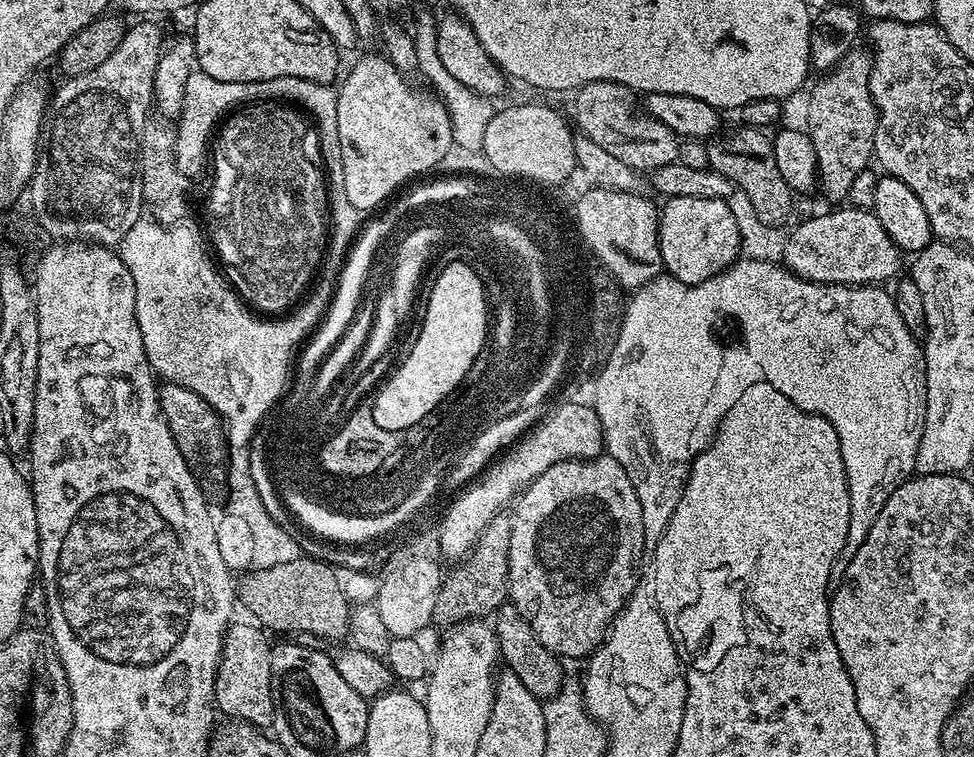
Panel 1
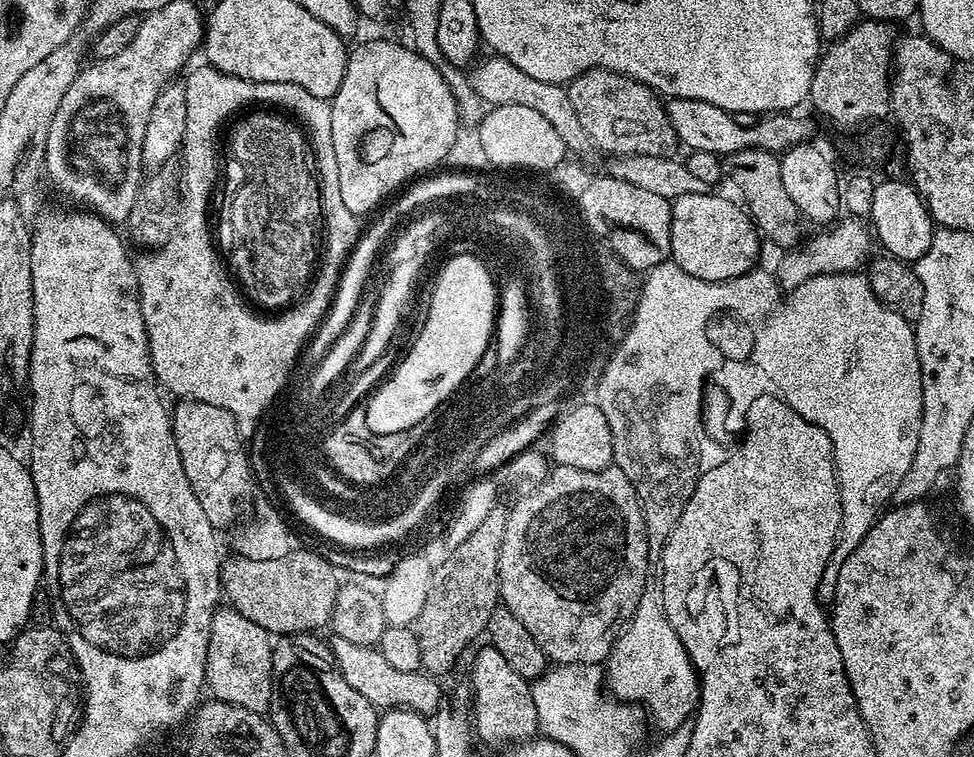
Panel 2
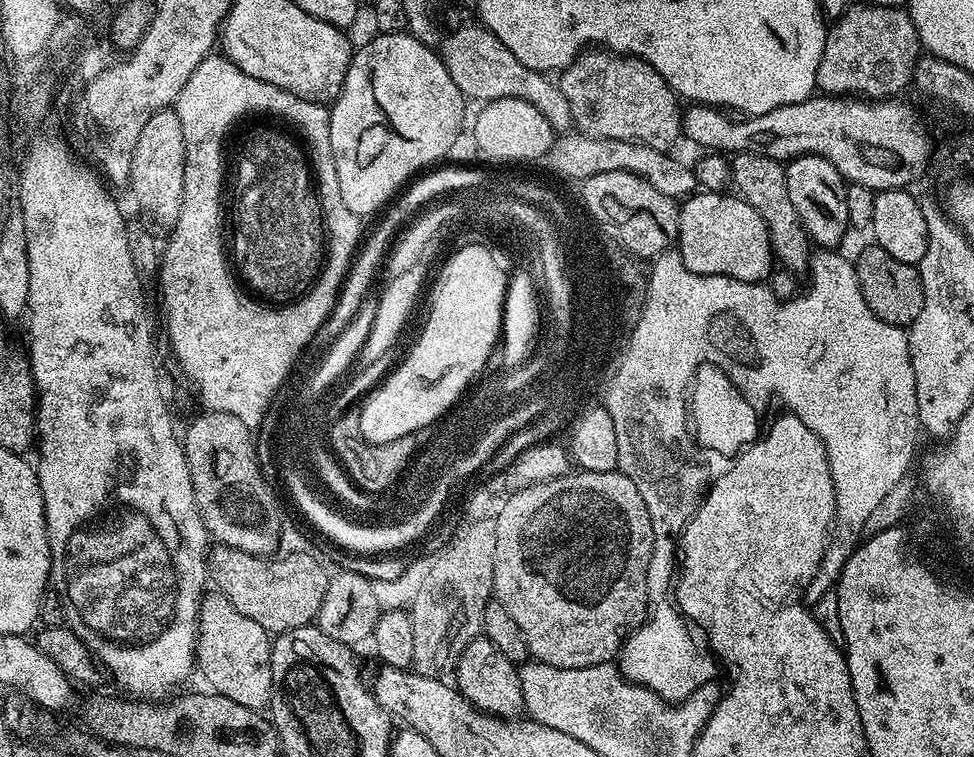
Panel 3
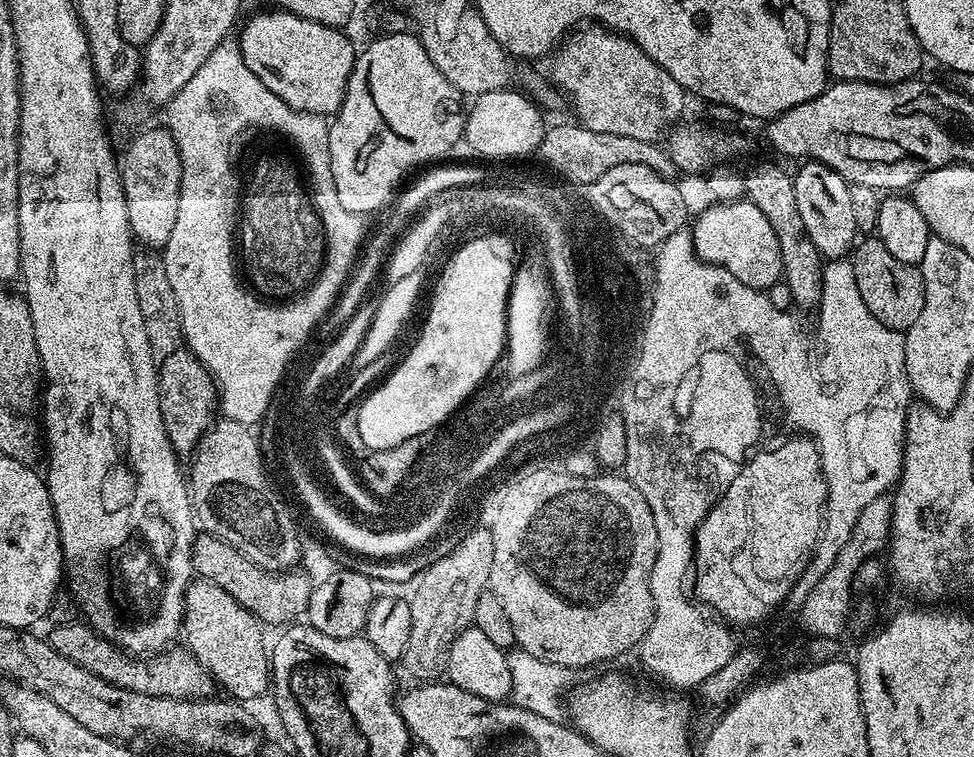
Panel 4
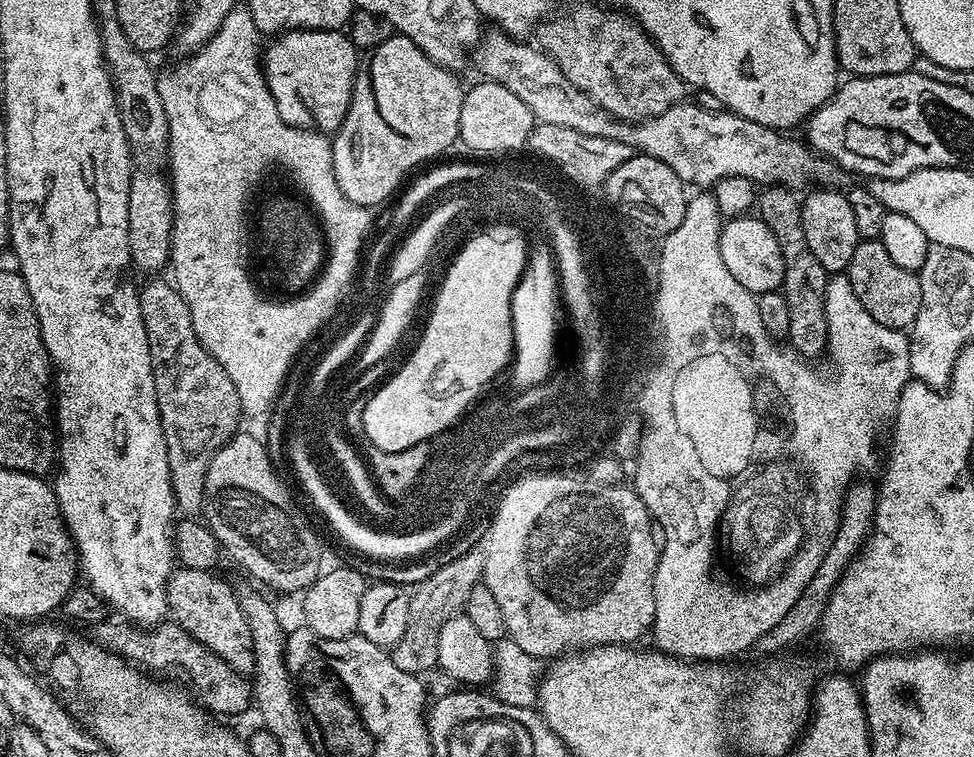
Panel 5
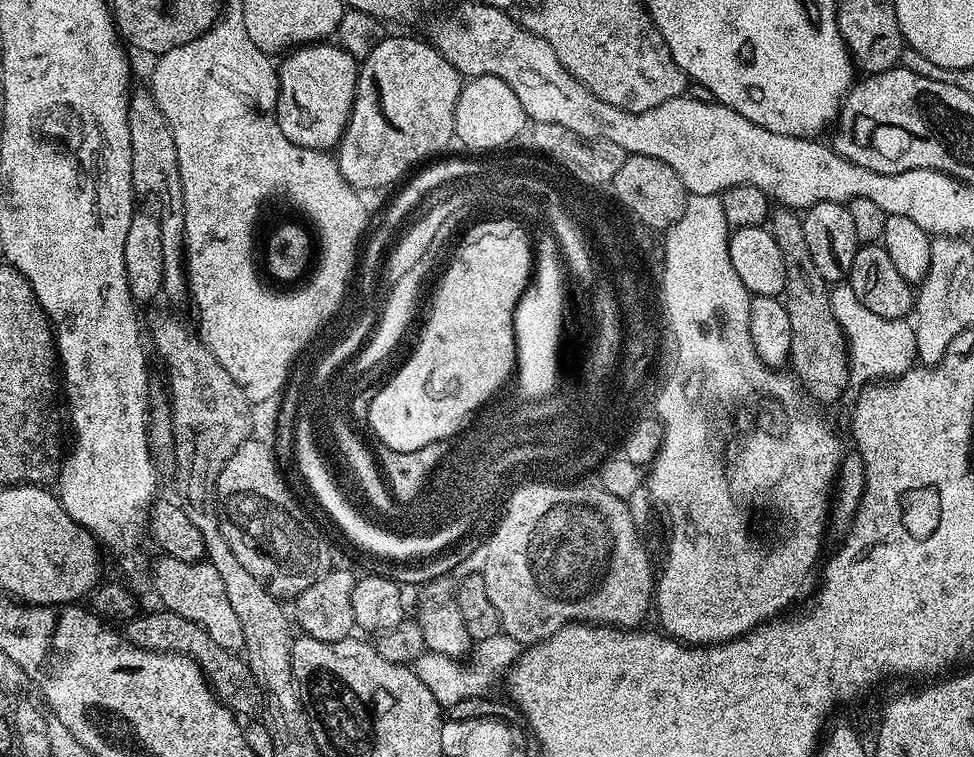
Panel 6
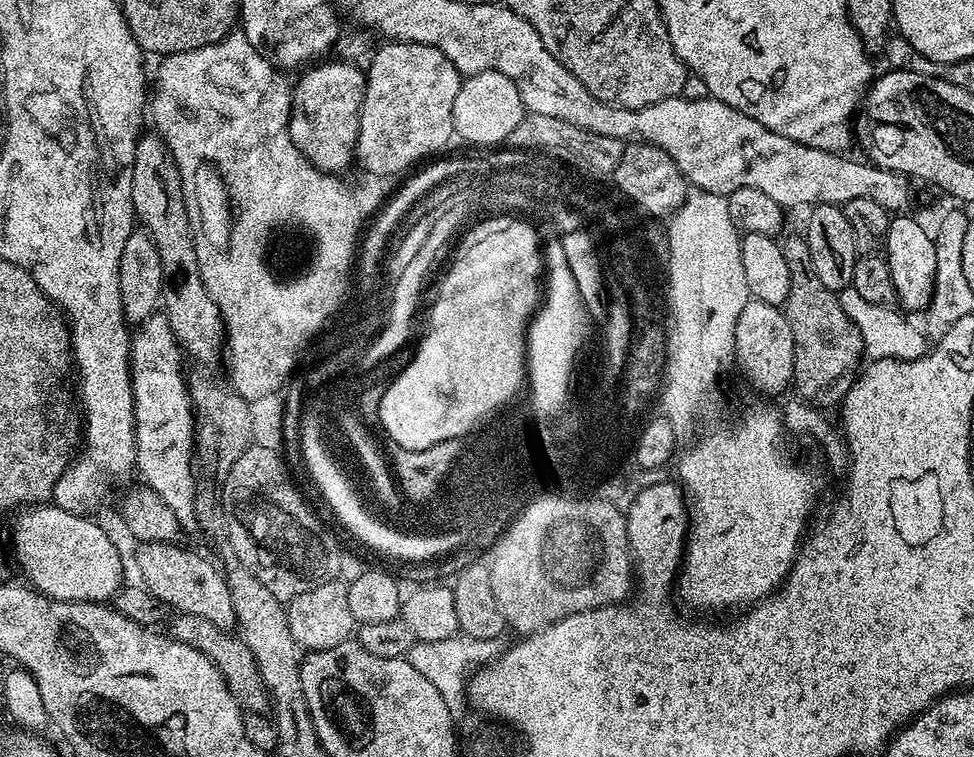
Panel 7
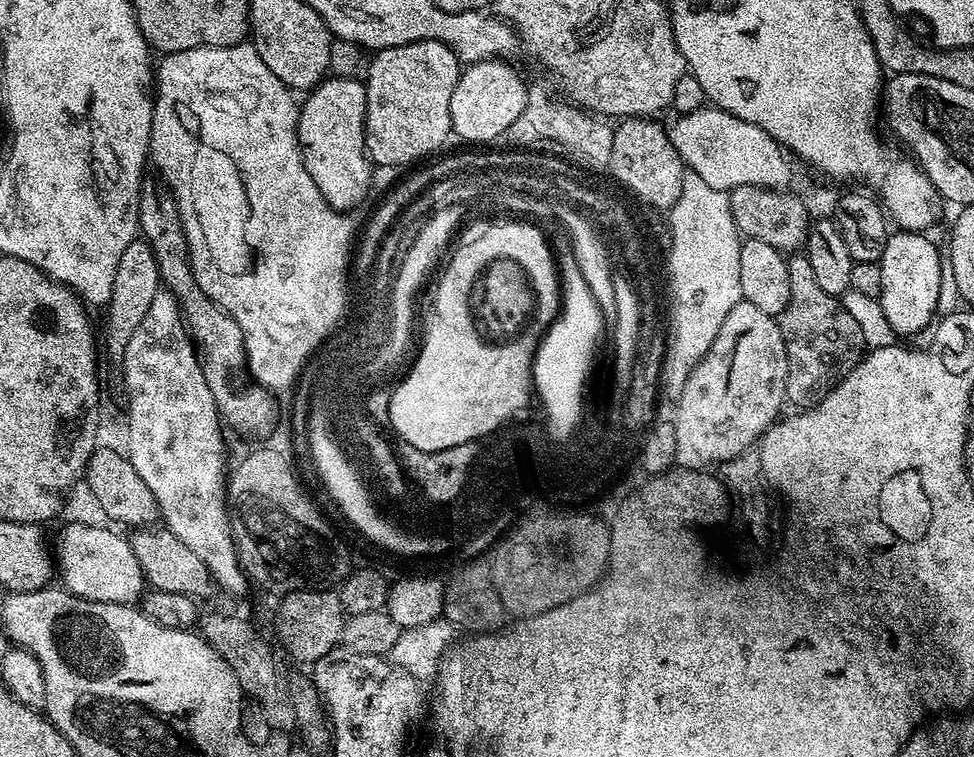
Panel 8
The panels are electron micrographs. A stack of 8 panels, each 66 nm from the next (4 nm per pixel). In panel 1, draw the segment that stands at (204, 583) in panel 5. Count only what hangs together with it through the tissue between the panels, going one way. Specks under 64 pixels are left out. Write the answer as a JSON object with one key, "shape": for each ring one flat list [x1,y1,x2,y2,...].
{"shape":[[233,623,224,634,224,649,220,651,220,670,216,674,216,707,233,721,244,720,255,728,267,729,272,723,274,644,273,641,268,641,269,633,263,627,252,624]]}

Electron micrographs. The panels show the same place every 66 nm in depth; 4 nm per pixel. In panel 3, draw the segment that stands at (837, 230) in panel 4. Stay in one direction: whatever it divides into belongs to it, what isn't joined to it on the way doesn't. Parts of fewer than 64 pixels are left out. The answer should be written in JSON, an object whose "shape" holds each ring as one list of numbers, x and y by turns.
{"shape":[[795,156,787,161,784,177,786,190,790,190,790,202,794,202,794,210,798,210,798,218,802,218,802,226,808,231,809,240,821,249,835,249,836,243,850,232,846,214,848,184,844,175,821,156]]}

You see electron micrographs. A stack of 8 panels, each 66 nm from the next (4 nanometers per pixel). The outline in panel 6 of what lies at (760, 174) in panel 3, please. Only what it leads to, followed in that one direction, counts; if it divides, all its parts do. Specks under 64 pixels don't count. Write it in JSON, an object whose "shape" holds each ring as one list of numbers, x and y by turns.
{"shape":[[777,207,770,216,770,231,774,242,778,242,778,250,782,250,782,262,786,262,782,299,790,318,791,371,813,401,821,400,824,404,830,404,850,385,848,341,838,326,838,318,834,318,830,286,822,274,818,274,818,266,814,266,810,250,806,250,806,230,799,211]]}

